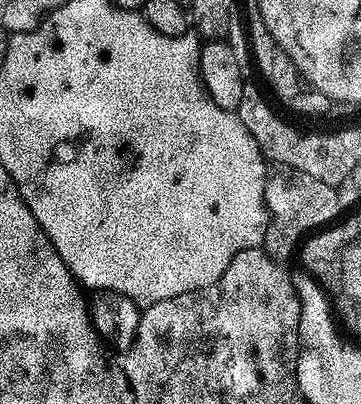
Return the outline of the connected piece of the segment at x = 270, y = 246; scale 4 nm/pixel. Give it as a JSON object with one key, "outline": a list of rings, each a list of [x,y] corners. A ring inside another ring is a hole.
{"outline":[[[277,166],[267,172],[264,181],[264,207],[268,210],[268,224],[262,249],[277,261],[293,258],[302,240],[317,229],[327,228],[341,214],[336,188],[317,181],[310,173],[296,171],[292,167]]]}

